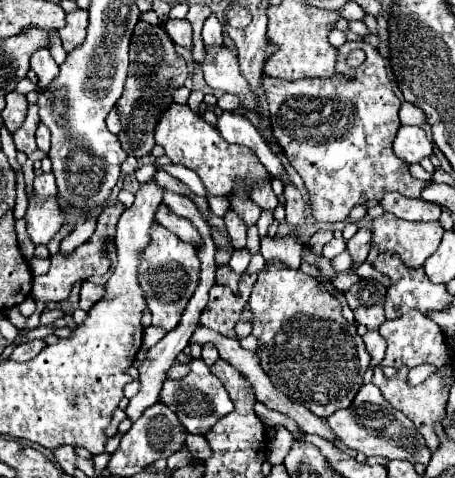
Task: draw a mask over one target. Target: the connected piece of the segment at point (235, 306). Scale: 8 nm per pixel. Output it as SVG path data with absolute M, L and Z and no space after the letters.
M212 286L210 290L210 300L208 306L204 308L204 314L200 316L200 324L220 332L222 336L236 338L234 324L246 306L244 296L234 296L228 286Z

